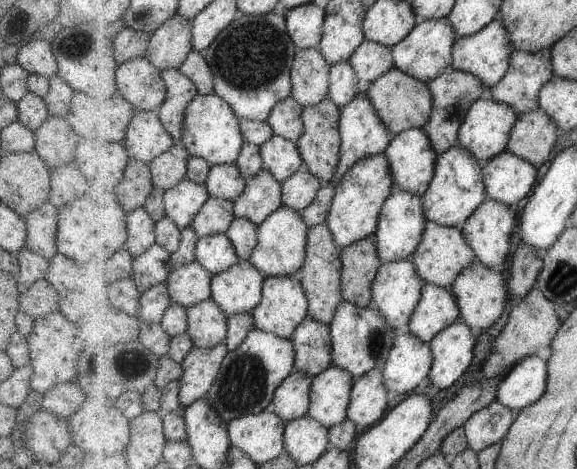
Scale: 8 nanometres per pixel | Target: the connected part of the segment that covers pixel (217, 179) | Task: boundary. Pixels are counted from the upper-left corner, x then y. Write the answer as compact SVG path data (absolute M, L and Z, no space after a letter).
M236 163L212 166L206 186L213 197L234 202L248 189L247 179Z

